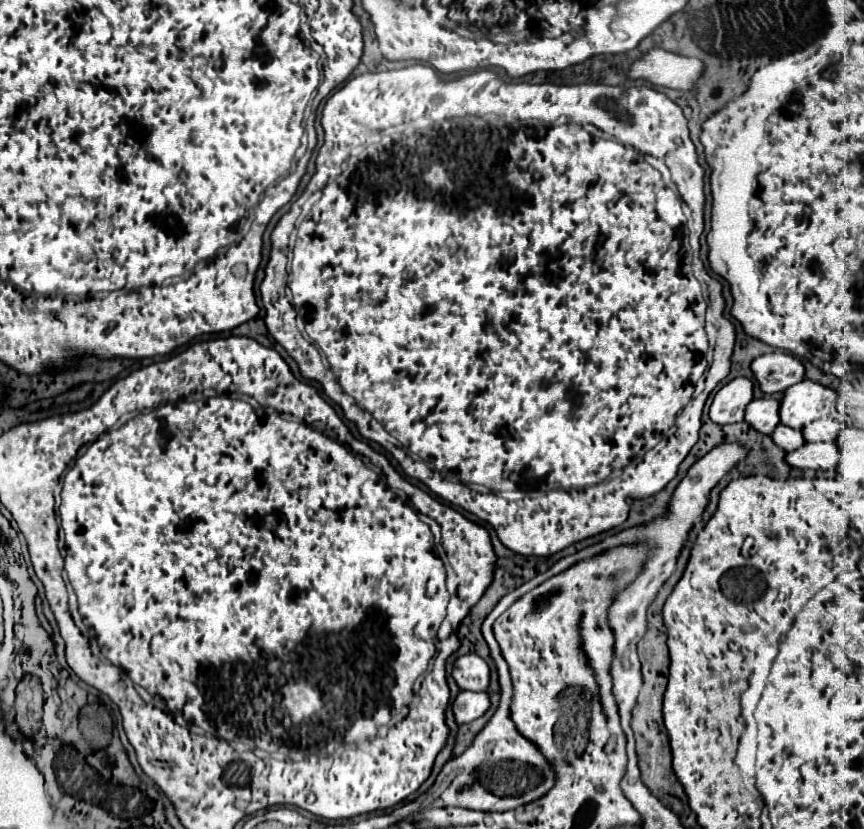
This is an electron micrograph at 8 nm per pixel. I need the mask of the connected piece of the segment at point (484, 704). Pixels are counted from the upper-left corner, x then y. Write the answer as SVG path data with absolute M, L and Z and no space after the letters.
M461 691L453 701L453 715L455 715L457 725L471 723L471 721L479 719L487 709L489 709L487 693Z

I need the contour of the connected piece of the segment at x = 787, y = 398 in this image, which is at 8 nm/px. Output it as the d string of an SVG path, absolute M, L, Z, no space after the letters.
M805 379L783 393L779 419L787 427L803 429L807 423L829 415L835 409L835 401L837 393L833 389Z

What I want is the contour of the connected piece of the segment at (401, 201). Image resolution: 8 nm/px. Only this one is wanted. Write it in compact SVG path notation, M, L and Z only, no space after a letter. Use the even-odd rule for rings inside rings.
M413 65L413 67L405 67L405 69L395 69L395 71L383 71L383 73L365 73L365 75L357 75L357 77L351 77L351 79L349 79L349 81L347 81L347 83L345 83L345 87L341 87L341 89L337 89L337 91L335 91L335 93L333 93L333 95L331 95L331 97L329 97L329 99L327 99L327 103L325 103L325 107L323 107L323 113L321 113L321 125L323 125L323 131L325 131L325 141L323 141L323 145L321 145L321 149L319 149L319 153L317 153L317 161L315 161L315 173L313 173L313 177L311 177L311 181L309 181L309 185L307 185L307 187L305 187L305 193L303 193L303 197L299 197L299 199L297 199L297 201L295 201L295 203L293 203L293 205L291 205L291 209L289 209L289 213L285 213L285 215L283 215L283 217L281 217L281 219L279 219L279 221L277 221L277 225L275 225L275 229L273 229L273 233L271 233L271 253L269 253L269 263L267 263L267 267L265 267L265 279L263 279L263 283L261 283L261 301L263 301L263 307L265 307L265 313L267 313L267 315L265 315L265 325L267 325L267 331L269 331L269 335L271 335L271 337L273 337L273 339L275 339L275 341L277 341L277 343L279 343L279 345L281 345L281 347L285 347L285 351L287 351L287 353L289 353L289 357L293 357L293 359L295 359L295 363L297 363L297 367L299 367L299 371L301 371L301 375L303 375L303 377L305 377L305 379L311 379L311 381L317 381L317 383L321 383L321 387L323 387L323 391L325 391L325 395L327 395L327 397L329 397L329 399L331 399L331 401L335 401L335 403L337 403L337 405L339 405L339 407L341 407L341 409L343 409L343 413L345 413L345 417L347 417L347 419L349 419L349 421L353 421L353 423L355 423L355 425L357 425L357 429L359 429L359 433L361 433L361 435L363 435L363 437L365 437L365 439L371 439L371 441L375 441L375 443L379 443L379 445L381 445L381 447L383 447L383 449L387 449L387 451L389 451L389 453L391 453L391 455L393 455L393 457L395 457L395 459L397 459L397 463L399 463L399 465L401 465L401 469L403 469L403 471L405 471L405 475L409 475L409 477L413 477L413 479L417 479L417 481L421 481L421 483L425 483L425 485L427 485L427 487L429 487L429 489L431 489L431 491L433 491L433 493L435 493L435 495L437 495L437 497L441 497L441 499L443 499L443 501L445 501L445 503L449 503L449 505L453 505L453 507L461 507L461 509L465 509L465 511L469 511L469 513L473 513L473 515L477 515L477 517L479 517L479 519L481 519L481 521L485 521L485 523L489 523L489 525L491 525L491 527L493 527L493 529L495 529L495 531L497 531L497 537L499 537L499 539L501 539L501 543L503 543L503 545L505 545L505 547L507 547L507 549L511 549L511 551L513 551L513 553L519 553L519 555L525 555L525 557L527 557L527 555L537 555L537 557L549 557L549 555L555 555L555 553L559 553L559 551L563 551L563 549L565 549L565 547L569 547L569 545L573 545L573 543L579 543L579 541L583 541L583 539L589 539L589 537L593 537L593 535L597 535L597 533L603 533L603 531L609 531L609 529L615 529L615 527L619 527L619 525L623 525L623 523L625 523L625 519L627 519L627 515L629 515L629 505L631 505L631 501L635 501L635 499L645 499L645 497L651 497L651 495L655 495L655 493L659 493L659 491L661 491L661 489L663 489L663 487L665 487L665 485L667 485L667 483L669 483L669 481L671 481L671 479L673 479L673 477L675 477L675 475L677 475L677 467L679 467L679 463L681 463L681 461L683 461L683 459L685 459L685 457L687 457L687 453L689 453L689 451L691 451L691 447L693 447L693 445L695 445L695 441L697 441L697 439L699 439L699 427L701 427L701 411L703 411L703 405L705 405L705 401L707 401L707 395L709 395L709 393L711 393L711 391L713 391L713 389L715 389L715 385L717 385L717 383L719 383L719 381L723 381L723 379L725 379L725 377L727 377L727 375L729 375L729 367L731 367L731 353L733 353L733 345L735 345L735 327L733 327L733 323L731 323L731 321L729 321L729 319L725 319L725 317L723 317L723 309L725 309L725 301L723 301L723 295L721 295L721 285L719 285L719 283L717 283L717 281L715 281L715 279L711 279L711 281L709 281L709 293L711 293L711 297L709 297L709 319L715 319L715 327L717 327L717 345L715 345L715 349L713 349L713 363L711 363L711 365L709 365L709 369L707 369L707 361L705 361L705 357L703 357L703 353L707 353L707 347L709 347L709 345L707 345L707 337L705 337L705 301L703 301L703 295L701 295L701 285L699 285L699 281L697 281L697 279L695 279L695 277L693 277L693 273L691 273L691 265L689 265L689 263L687 263L687 261L689 261L689 259L687 259L687 257L685 257L685 255L683 255L683 241L685 241L685 237L687 237L687 233L689 233L689 231L687 231L687 227L685 227L685 217L687 217L687 221L695 221L695 223L701 223L701 229L703 229L703 205L705 205L705 197L703 197L703 169L701 169L701 167L699 167L699 163L697 163L697 153L695 153L695 145L693 145L693 143L691 143L691 139L689 139L689 129L687 129L687 119L685 119L685 115L683 115L683 111L681 111L681 107L679 107L679 105L677 105L677 103L673 103L673 101L671 101L671 99L669 99L669 97L667 97L667 95L663 95L663 93L659 93L659 91L655 91L655 89L651 89L651 87L647 87L647 85L639 85L639 87L629 87L629 89L625 89L625 87L621 87L621 85L619 85L619 87L611 87L611 85L601 85L601 83L579 83L579 85L553 85L553 83L541 83L541 85L533 85L533 83L505 83L505 81L501 81L501 79L499 79L499 77L497 77L497 75L495 75L495 73L491 73L491 71L485 71L485 69L481 69L481 71L473 71L473 73L469 73L469 75L465 75L465 77L461 77L461 79L457 79L457 81L451 81L451 83L443 83L443 81L441 81L441 79L439 79L439 77L437 77L437 73L435 73L435 71L433 71L433 69L431 69L431 67L425 67L425 65ZM641 153L647 153L647 155L653 155L653 157L657 157L657 159L661 159L661 161L663 161L663 163L665 163L665 165L667 165L667 167L669 167L669 171L671 171L671 181L673 181L673 183L675 183L675 185L677 185L677 191L679 191L679 195L681 195L681 199L679 199L679 197L677 197L677 195L675 195L675 193L673 193L673 191L671 191L671 189L669 189L669 187L667 187L667 185L665 185L665 183L663 183L663 179L661 179L661 173L659 173L659 171L657 171L657 169L653 169L653 167L651 167L651 165L649 165L649 163L647 163L647 161L645 161L645 159L643 159L643 157L641 157ZM345 159L347 159L347 167L345 167L345 169L343 169L343 171L342 171L342 164L343 164L343 161L345 161ZM329 178L330 178L330 179L331 179L331 178L334 178L334 179L335 179L335 181L333 181L333 183L329 183L329 185L325 185L325 183L327 183L327 182L328 182L328 181L329 181ZM321 189L323 189L323 197L321 197L321 199L319 199L319 201L317 201L317 203L315 203L315 205L313 205L313 209L311 209L311 213L309 213L309 215L307 215L307 217L305 217L305 219L303 219L303 223L301 223L301 225L299 225L299 229L297 229L297 243L295 243L295 249L293 249L293 261L288 261L288 260L289 260L289 259L288 259L288 255L287 255L287 249L289 249L289 235L291 235L291 231L293 231L293 229L295 229L295 224L296 224L296 221L297 221L297 219L298 219L298 218L299 218L299 216L300 216L300 214L301 214L301 205L303 205L303 203L305 203L305 199L307 199L307 200L308 200L308 199L309 199L309 197L311 197L311 195L313 195L313 194L314 194L314 193L315 193L315 192L316 192L316 191L319 191L319 190L321 190ZM323 355L324 355L324 356L325 356L325 357L327 357L327 361L328 361L328 362L329 362L329 367L327 367L327 366L326 366L326 367L325 367L325 365L323 365L323 363L321 363L321 357L322 357L322 356L323 356ZM705 369L707 369L707 375L705 375L705 389L703 389L703 391L701 391L701 393L699 393L699 395L697 395L697 397L695 397L695 399L691 399L691 397L693 397L693 389L695 389L695 383L697 383L697 379L699 379L699 377L701 377L701 375L703 375L703 371L705 371ZM673 423L675 423L675 433L671 433L671 435L669 435L669 437L667 437L667 443L665 443L665 447L661 447L661 449L659 449L659 451L657 451L657 453L655 453L655 455L651 455L651 459L645 459L645 453L647 453L647 449L653 449L653 447L657 447L657 445L659 445L659 443L661 443L661 441L663 441L663 439L665 439L665 433L667 433L667 431L669 431L669 429L671 429L671 427L673 427ZM469 485L481 485L481 487L485 487L485 489L487 489L487 491L491 491L491 493L481 493L481 491L475 491L475 489L471 489L471 487L469 487ZM513 489L521 489L521 491L523 491L523 493L525 493L525 497L523 497L523 499L519 499L519 501L507 501L507 499L503 499L503 497L499 497L499 495L497 495L497 493L501 493L501 491L513 491Z

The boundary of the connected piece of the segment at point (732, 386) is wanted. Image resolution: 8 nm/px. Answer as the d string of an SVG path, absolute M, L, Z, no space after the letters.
M737 377L721 387L711 403L709 419L717 425L729 425L743 421L745 407L753 399L753 383L745 377Z

